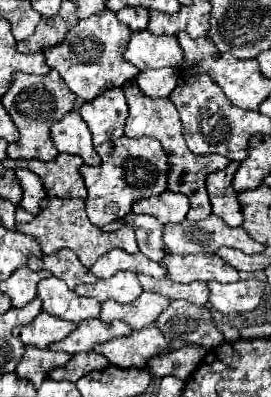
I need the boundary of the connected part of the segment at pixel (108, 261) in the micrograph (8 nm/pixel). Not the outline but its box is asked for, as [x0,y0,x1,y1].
[89,249,167,279]

